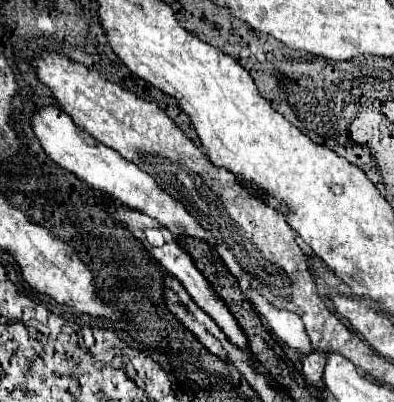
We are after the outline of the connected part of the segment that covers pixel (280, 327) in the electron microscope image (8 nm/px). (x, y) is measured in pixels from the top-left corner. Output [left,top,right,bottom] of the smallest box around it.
[250,292,312,352]

